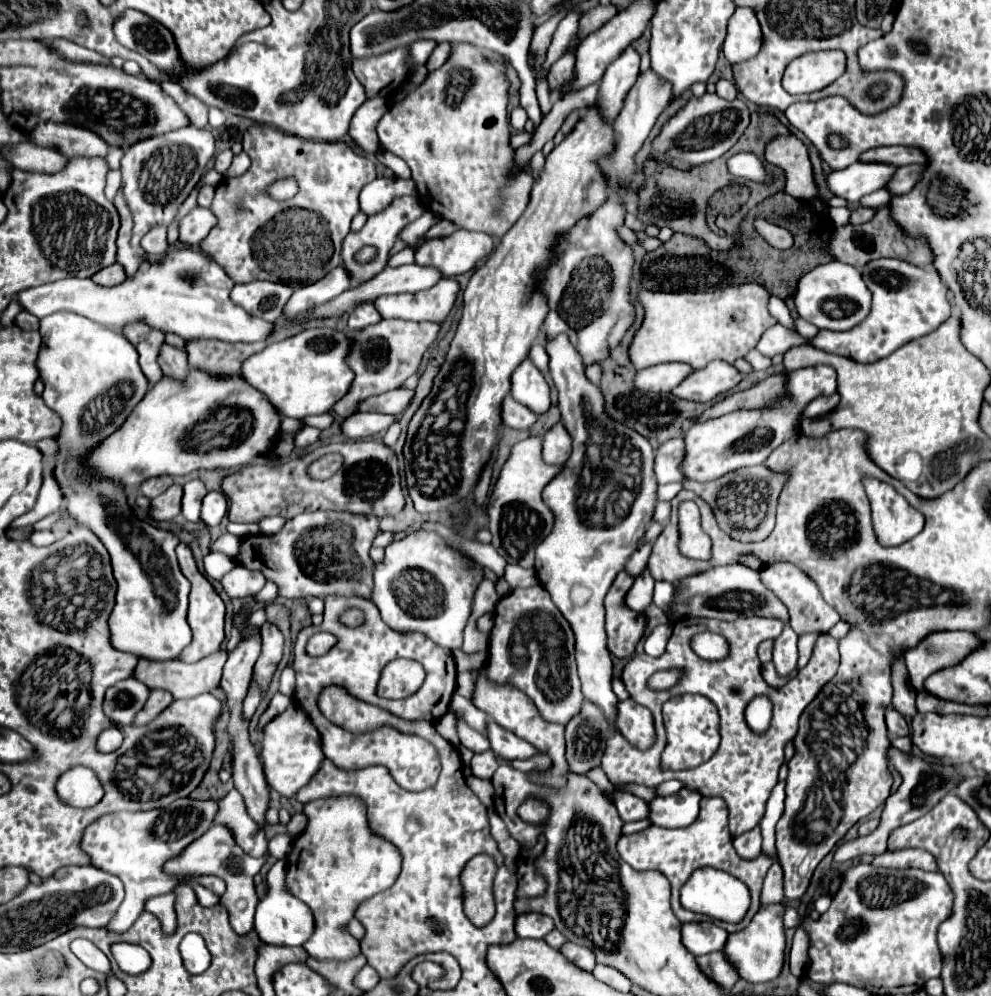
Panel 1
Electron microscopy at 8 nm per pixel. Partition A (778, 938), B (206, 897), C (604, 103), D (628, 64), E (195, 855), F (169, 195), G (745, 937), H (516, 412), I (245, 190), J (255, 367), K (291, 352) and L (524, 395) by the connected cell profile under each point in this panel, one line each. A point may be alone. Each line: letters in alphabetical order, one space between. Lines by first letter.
A G
B
C D
E
F
H
I
J K
L

